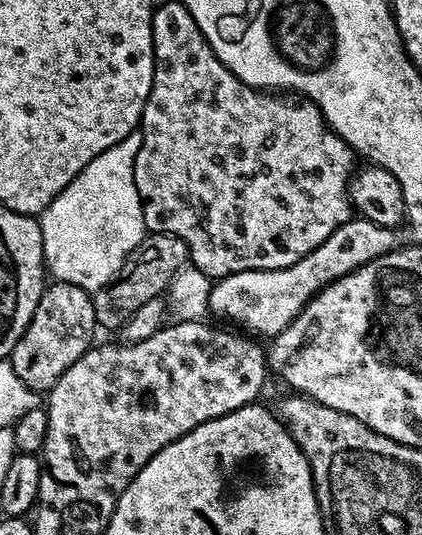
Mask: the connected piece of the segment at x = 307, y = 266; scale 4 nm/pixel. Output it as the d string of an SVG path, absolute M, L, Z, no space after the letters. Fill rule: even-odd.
M360 220L349 221L343 229L335 230L330 237L327 238L318 248L314 248L314 252L310 252L306 257L299 258L295 264L285 270L251 270L250 272L234 272L230 276L221 278L211 283L209 292L208 310L213 314L225 314L232 322L237 322L239 329L244 332L256 334L268 334L267 336L275 336L285 333L289 329L288 326L300 313L304 310L304 305L315 296L319 290L323 291L328 283L338 280L342 276L346 276L350 272L354 272L362 264L366 264L370 258L377 258L388 251L397 249L396 242L397 231L382 226L376 226L374 223ZM344 234L349 238L348 246L344 246ZM364 242L368 242L364 254L359 254L359 250L363 248Z

